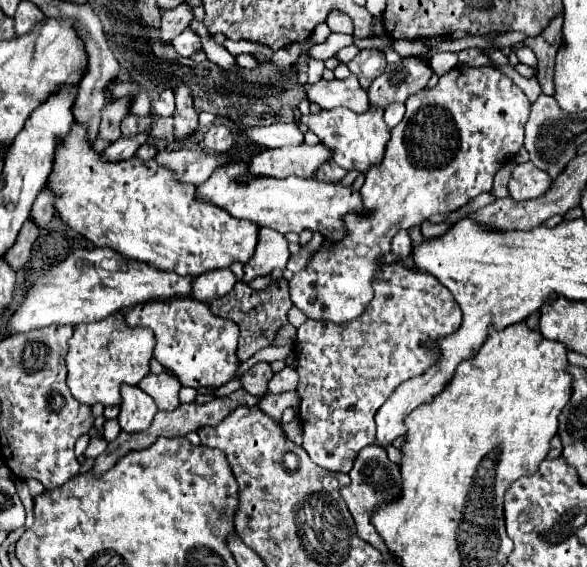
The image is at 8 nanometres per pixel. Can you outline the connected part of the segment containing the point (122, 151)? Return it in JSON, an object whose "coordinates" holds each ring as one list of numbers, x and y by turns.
{"coordinates":[[151,128,145,130,145,132,141,132,141,134,137,134,137,136,133,136,133,138,119,138,119,140,115,140,115,142,103,152,103,156,105,156,107,160,113,160,113,162,115,162,115,160,127,160,127,158,135,156,137,148,147,142,149,134,151,134]]}

